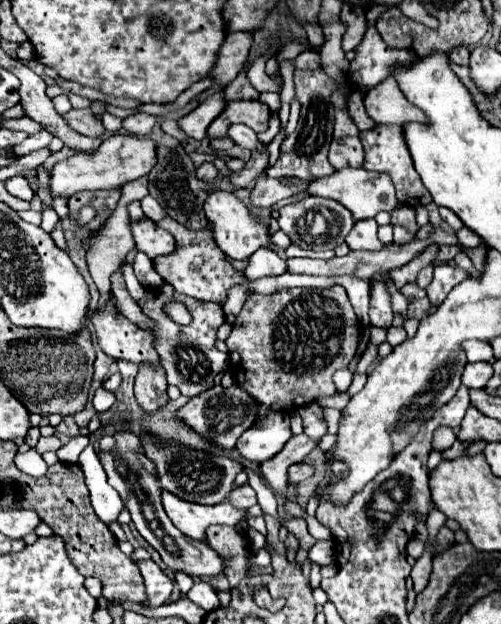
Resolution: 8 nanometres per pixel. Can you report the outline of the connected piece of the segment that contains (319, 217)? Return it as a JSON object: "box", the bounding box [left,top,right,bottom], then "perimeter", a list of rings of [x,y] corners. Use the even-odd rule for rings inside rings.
{"box":[278,195,356,251],"perimeter":[[[308,195],[306,199],[302,199],[302,201],[298,201],[298,203],[284,205],[284,207],[280,209],[278,225],[280,225],[280,229],[282,229],[290,239],[294,237],[294,239],[292,239],[294,245],[300,245],[302,249],[312,249],[312,251],[326,251],[326,249],[334,249],[334,247],[338,247],[338,245],[344,243],[346,235],[348,235],[350,229],[354,227],[354,221],[356,221],[356,219],[352,217],[352,213],[350,213],[344,205],[340,205],[340,203],[332,201],[332,199]]]}

